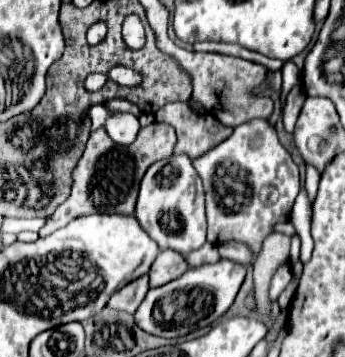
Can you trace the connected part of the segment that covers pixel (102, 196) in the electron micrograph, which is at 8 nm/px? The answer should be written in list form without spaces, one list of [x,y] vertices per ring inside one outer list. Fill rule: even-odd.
[[[151,123],[143,127],[137,135],[137,141],[131,145],[123,147],[113,143],[105,131],[95,131],[91,133],[85,153],[77,165],[75,171],[75,183],[71,189],[71,195],[65,203],[57,207],[53,217],[47,221],[47,225],[39,231],[39,237],[47,237],[53,231],[65,227],[69,221],[81,215],[91,215],[91,213],[119,213],[119,215],[133,215],[135,211],[135,201],[137,201],[137,191],[139,191],[139,181],[145,175],[147,167],[153,165],[159,159],[165,159],[173,153],[175,147],[175,129],[167,123]]]

